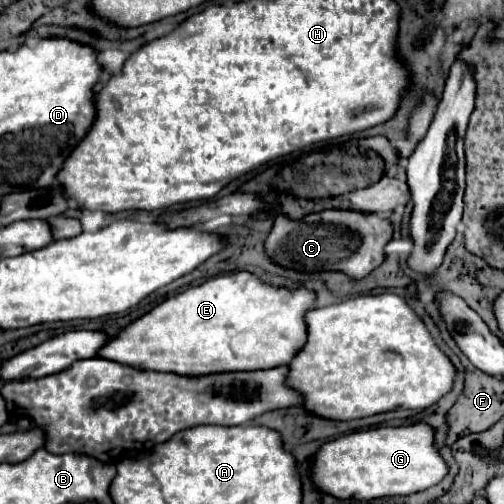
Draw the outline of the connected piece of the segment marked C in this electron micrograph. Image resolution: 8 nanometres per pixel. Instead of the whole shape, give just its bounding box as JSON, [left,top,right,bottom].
[264,211,392,279]

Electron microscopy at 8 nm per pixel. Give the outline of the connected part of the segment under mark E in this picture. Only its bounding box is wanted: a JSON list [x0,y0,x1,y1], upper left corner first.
[98,271,314,377]

